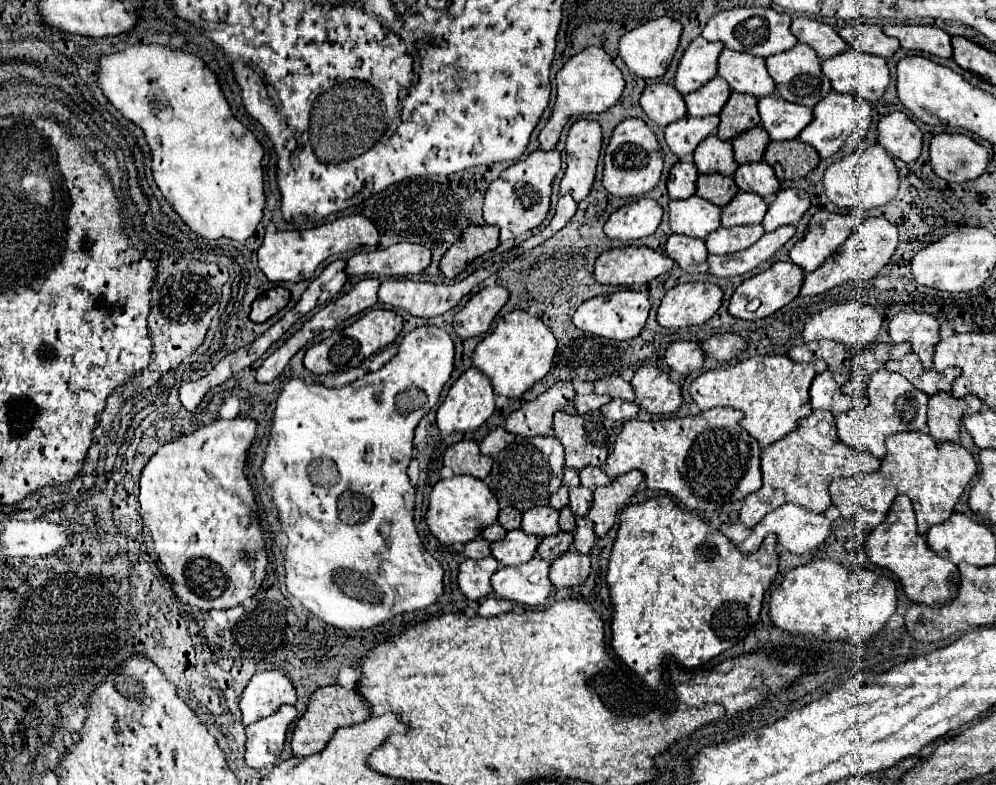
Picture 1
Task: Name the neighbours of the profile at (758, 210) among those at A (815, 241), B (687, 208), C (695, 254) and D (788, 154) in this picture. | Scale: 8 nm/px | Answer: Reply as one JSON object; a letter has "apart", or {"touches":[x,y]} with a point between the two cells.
{"A":"apart","B":{"touches":[720,216]},"C":"apart","D":"apart"}

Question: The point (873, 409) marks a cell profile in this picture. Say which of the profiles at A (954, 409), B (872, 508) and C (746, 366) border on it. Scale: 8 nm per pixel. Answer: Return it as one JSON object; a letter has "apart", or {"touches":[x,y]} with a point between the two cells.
{"A":{"touches":[926,415]},"B":{"touches":[899,432]},"C":"apart"}

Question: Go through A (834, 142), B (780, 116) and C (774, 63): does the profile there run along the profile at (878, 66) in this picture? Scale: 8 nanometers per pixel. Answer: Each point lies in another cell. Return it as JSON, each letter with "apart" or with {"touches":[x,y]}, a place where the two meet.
{"A":{"touches":[843,92]},"B":"apart","C":{"touches":[825,75]}}

